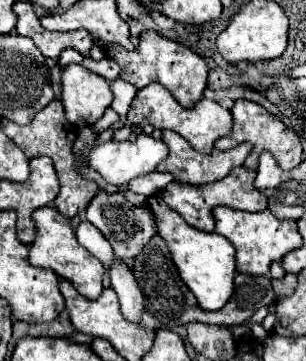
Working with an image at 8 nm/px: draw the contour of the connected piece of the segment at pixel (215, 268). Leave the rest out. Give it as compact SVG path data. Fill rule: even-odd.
M160 194L148 196L146 206L154 214L158 234L168 244L168 250L172 254L172 262L176 264L182 282L192 290L200 308L220 310L234 292L234 272L236 272L234 246L224 236L220 236L216 232L200 232L200 230L188 226L178 212L168 208L168 204L164 204Z

